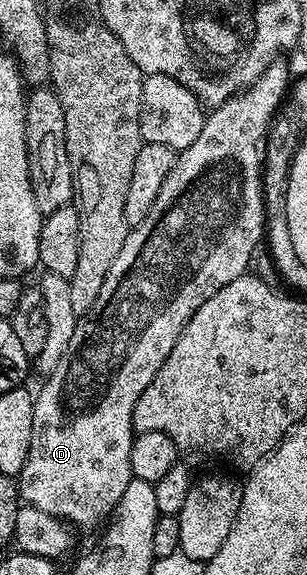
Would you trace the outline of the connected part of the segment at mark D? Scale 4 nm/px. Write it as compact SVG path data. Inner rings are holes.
M278 58L249 88L236 93L225 104L219 104L217 108L211 109L205 115L202 134L198 134L198 139L190 146L186 146L186 150L178 153L170 174L166 174L166 182L162 182L162 190L158 194L154 206L148 211L144 221L129 231L122 250L118 250L118 258L114 258L114 266L110 266L110 274L106 274L106 282L102 282L102 290L98 293L94 306L90 306L90 310L85 316L77 319L74 338L70 338L70 346L66 350L66 354L62 354L62 362L58 362L58 366L54 366L54 370L47 373L45 380L48 381L41 386L40 393L38 391L35 393L34 430L30 438L30 454L26 466L20 471L18 477L18 496L24 504L38 506L38 510L46 510L46 514L54 514L59 520L63 520L77 529L79 529L78 527L92 528L95 524L100 523L103 525L111 517L112 511L116 509L118 498L122 498L122 490L126 490L128 483L134 479L130 466L130 450L134 439L132 419L134 418L134 406L138 402L142 390L146 390L146 386L150 386L154 374L158 374L162 362L166 362L170 350L174 350L182 330L190 322L190 318L194 318L194 314L200 309L202 302L214 298L214 294L218 294L218 290L222 290L222 286L230 286L230 282L234 282L234 278L245 275L249 271L248 263L251 262L256 247L259 244L261 247L262 241L265 239L262 145L268 135L273 116L276 115L288 95L289 87L288 68L283 64L283 59Z

